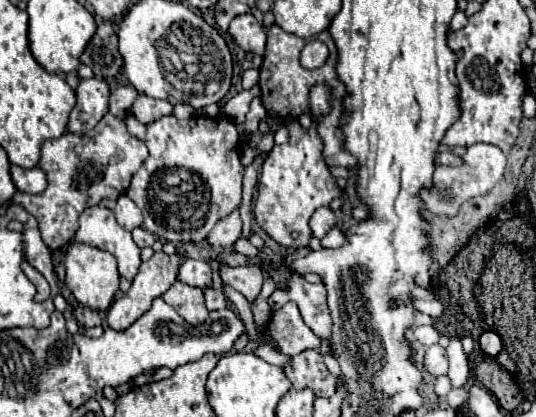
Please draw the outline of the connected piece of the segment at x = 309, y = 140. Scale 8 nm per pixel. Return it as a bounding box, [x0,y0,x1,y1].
[254,120,342,248]

